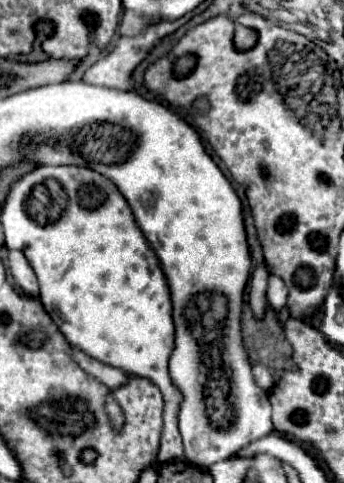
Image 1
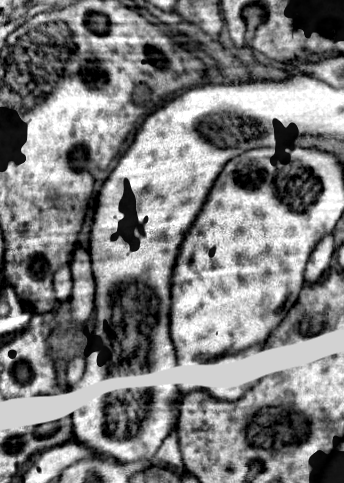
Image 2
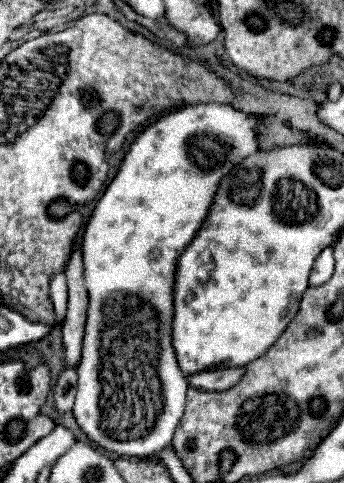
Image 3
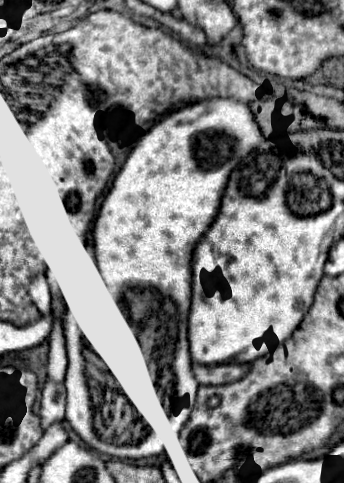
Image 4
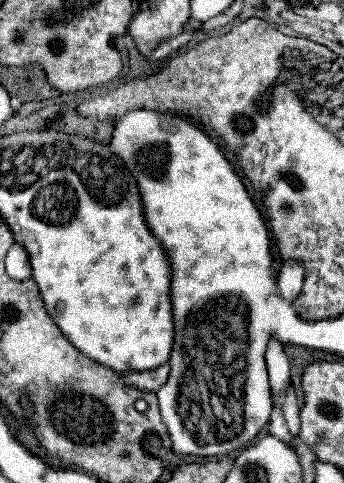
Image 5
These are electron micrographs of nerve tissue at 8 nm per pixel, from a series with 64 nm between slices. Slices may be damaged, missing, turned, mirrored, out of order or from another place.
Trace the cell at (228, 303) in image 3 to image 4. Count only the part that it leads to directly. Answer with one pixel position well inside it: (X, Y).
(254, 274)

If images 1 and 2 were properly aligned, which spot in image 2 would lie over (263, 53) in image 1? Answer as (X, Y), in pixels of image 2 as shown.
(78, 35)

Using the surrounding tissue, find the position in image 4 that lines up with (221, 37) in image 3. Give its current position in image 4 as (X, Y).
(240, 28)

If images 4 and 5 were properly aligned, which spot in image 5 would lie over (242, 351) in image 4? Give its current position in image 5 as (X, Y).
(116, 358)

